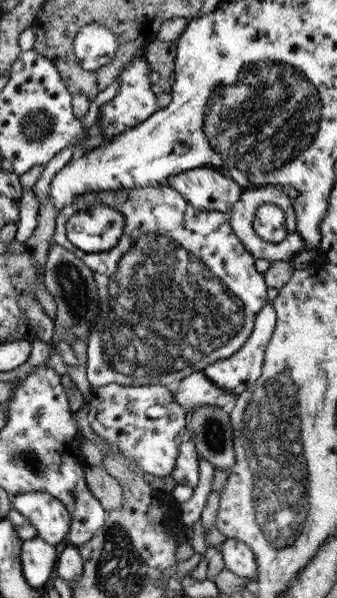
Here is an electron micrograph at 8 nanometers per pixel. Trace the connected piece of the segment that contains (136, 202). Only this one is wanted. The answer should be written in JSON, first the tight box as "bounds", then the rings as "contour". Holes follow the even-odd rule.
{"bounds":[54,181,269,388],"contour":[[[166,181],[152,183],[151,186],[145,186],[145,188],[131,188],[129,190],[119,188],[119,190],[107,190],[107,192],[87,192],[87,194],[81,194],[69,206],[65,206],[65,208],[61,208],[58,211],[55,228],[54,242],[75,253],[75,256],[79,257],[93,271],[95,283],[98,284],[97,295],[99,295],[102,308],[100,318],[97,320],[96,326],[91,330],[89,339],[86,342],[87,361],[84,364],[85,374],[92,388],[109,383],[125,386],[149,386],[153,385],[153,383],[159,383],[159,385],[167,386],[174,380],[181,381],[195,372],[203,371],[207,366],[229,358],[229,356],[245,345],[245,342],[247,342],[253,331],[258,312],[269,302],[267,299],[268,286],[265,284],[265,276],[263,276],[263,273],[257,271],[255,268],[256,259],[253,258],[253,254],[245,250],[243,242],[233,232],[230,214],[217,211],[200,211],[193,204],[189,204],[177,190],[173,190]],[[95,204],[105,204],[105,206],[111,206],[117,212],[121,212],[123,218],[125,218],[125,228],[119,242],[113,248],[108,251],[86,253],[79,250],[67,238],[66,224],[67,220],[74,214],[77,214],[79,210],[85,210],[85,208],[95,206]]]}

